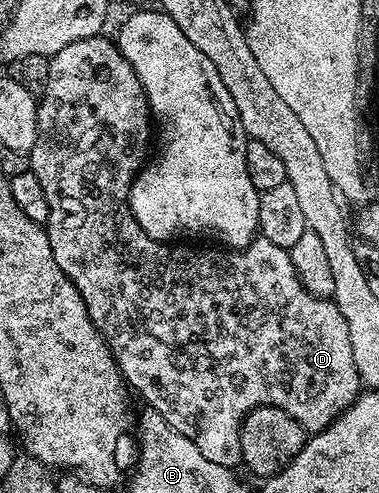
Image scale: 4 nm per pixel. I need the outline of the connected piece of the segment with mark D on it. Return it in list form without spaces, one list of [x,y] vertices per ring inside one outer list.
[[[104,34],[95,37],[87,37],[83,41],[71,41],[71,45],[59,49],[59,53],[55,53],[49,59],[49,80],[45,86],[45,90],[39,96],[37,104],[37,140],[35,145],[27,152],[29,157],[29,166],[35,173],[35,177],[39,177],[39,185],[43,185],[43,193],[47,193],[47,205],[49,206],[49,221],[47,230],[49,232],[49,240],[51,241],[51,253],[55,253],[55,265],[59,265],[59,269],[63,269],[63,273],[75,285],[75,289],[79,289],[81,299],[85,302],[85,308],[97,332],[105,338],[105,342],[109,344],[109,352],[113,355],[113,360],[117,363],[117,368],[121,371],[121,378],[125,380],[130,388],[133,387],[146,400],[148,406],[155,408],[163,417],[163,421],[167,421],[167,425],[171,425],[179,433],[183,433],[183,437],[195,441],[195,445],[199,445],[199,453],[203,453],[203,457],[207,457],[207,461],[215,461],[215,465],[223,465],[224,467],[236,468],[241,463],[241,422],[256,409],[256,407],[278,407],[283,409],[283,413],[287,413],[295,421],[299,421],[299,425],[304,427],[306,432],[316,433],[322,431],[327,425],[331,425],[340,417],[345,410],[357,400],[357,396],[362,394],[363,384],[359,373],[355,369],[355,357],[351,357],[351,337],[347,333],[347,321],[343,321],[343,313],[339,313],[337,304],[332,298],[322,297],[320,295],[312,295],[311,292],[302,285],[299,277],[295,273],[295,265],[291,265],[291,257],[286,248],[279,245],[271,245],[271,241],[255,237],[246,247],[240,249],[217,249],[221,251],[212,251],[209,247],[177,247],[181,245],[170,245],[165,241],[158,241],[151,238],[147,233],[143,233],[143,229],[135,221],[135,217],[129,212],[129,204],[125,202],[129,197],[129,190],[133,184],[133,179],[140,172],[143,164],[146,162],[145,146],[148,145],[149,139],[151,143],[151,116],[149,113],[149,98],[145,96],[143,85],[139,81],[139,77],[135,73],[135,69],[131,69],[131,65],[123,57],[123,53],[117,48],[116,42],[112,38],[105,39]]]

